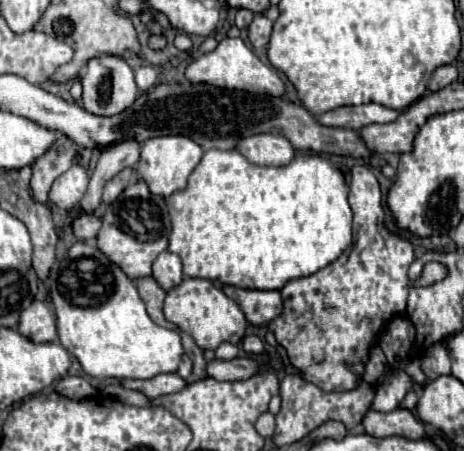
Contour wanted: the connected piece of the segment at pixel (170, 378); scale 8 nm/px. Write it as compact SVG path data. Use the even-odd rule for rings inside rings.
M167 373L167 375L157 375L157 377L151 377L151 379L145 379L145 381L139 381L139 379L123 381L123 385L127 389L141 391L149 399L155 399L155 397L161 397L161 395L181 391L185 387L185 381L177 373Z

